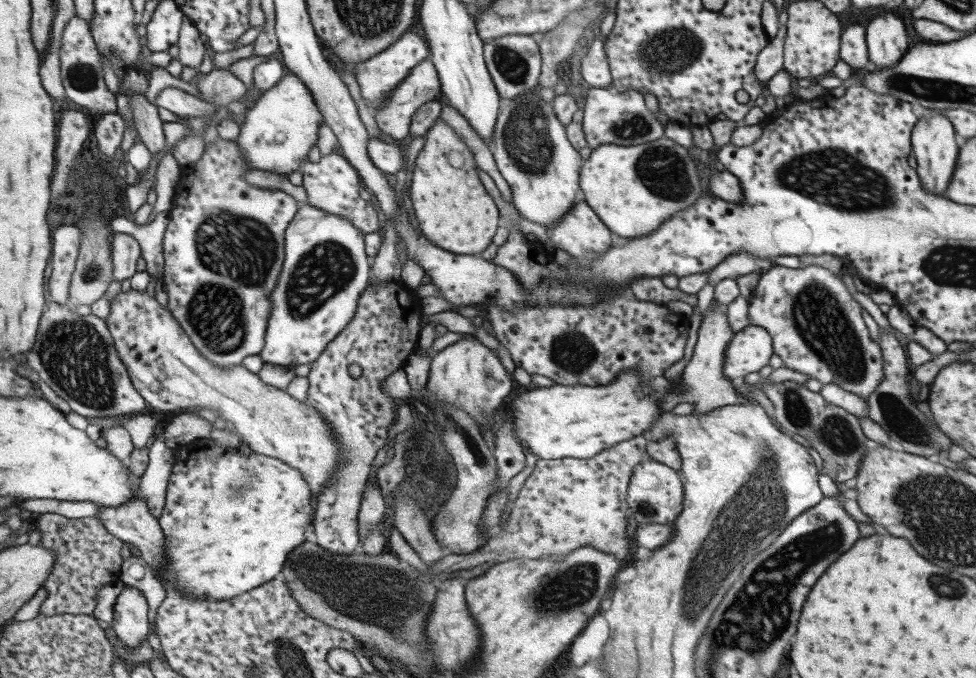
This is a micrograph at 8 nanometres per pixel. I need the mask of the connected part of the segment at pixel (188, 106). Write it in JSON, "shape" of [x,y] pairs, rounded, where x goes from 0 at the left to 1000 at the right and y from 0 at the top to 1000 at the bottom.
{"shape":[[[170,130],[162,142],[160,153],[192,174],[218,168],[218,159],[220,159],[215,150],[184,130]]]}

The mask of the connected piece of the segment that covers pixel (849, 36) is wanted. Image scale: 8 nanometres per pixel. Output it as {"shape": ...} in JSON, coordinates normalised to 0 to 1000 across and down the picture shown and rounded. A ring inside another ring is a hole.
{"shape":[[[878,34],[868,37],[862,46],[859,86],[871,100],[891,97],[885,47],[885,40]]]}

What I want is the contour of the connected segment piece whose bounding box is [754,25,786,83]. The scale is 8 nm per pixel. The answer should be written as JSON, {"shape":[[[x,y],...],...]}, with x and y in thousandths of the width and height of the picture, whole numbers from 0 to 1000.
{"shape":[[[797,37],[796,50],[777,77],[774,87],[773,111],[777,119],[786,121],[802,102],[802,66],[805,37]]]}

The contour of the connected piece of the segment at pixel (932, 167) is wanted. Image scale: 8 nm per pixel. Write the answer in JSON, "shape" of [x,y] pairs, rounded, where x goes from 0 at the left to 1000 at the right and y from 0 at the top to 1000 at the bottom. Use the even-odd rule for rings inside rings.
{"shape":[[[965,167],[952,174],[944,173],[933,190],[932,211],[935,230],[940,237],[938,255],[942,261],[946,282],[954,288],[966,288],[972,271],[972,263],[976,257],[976,245],[978,245],[978,233],[983,221],[978,211],[977,189],[972,176],[968,174]]]}

